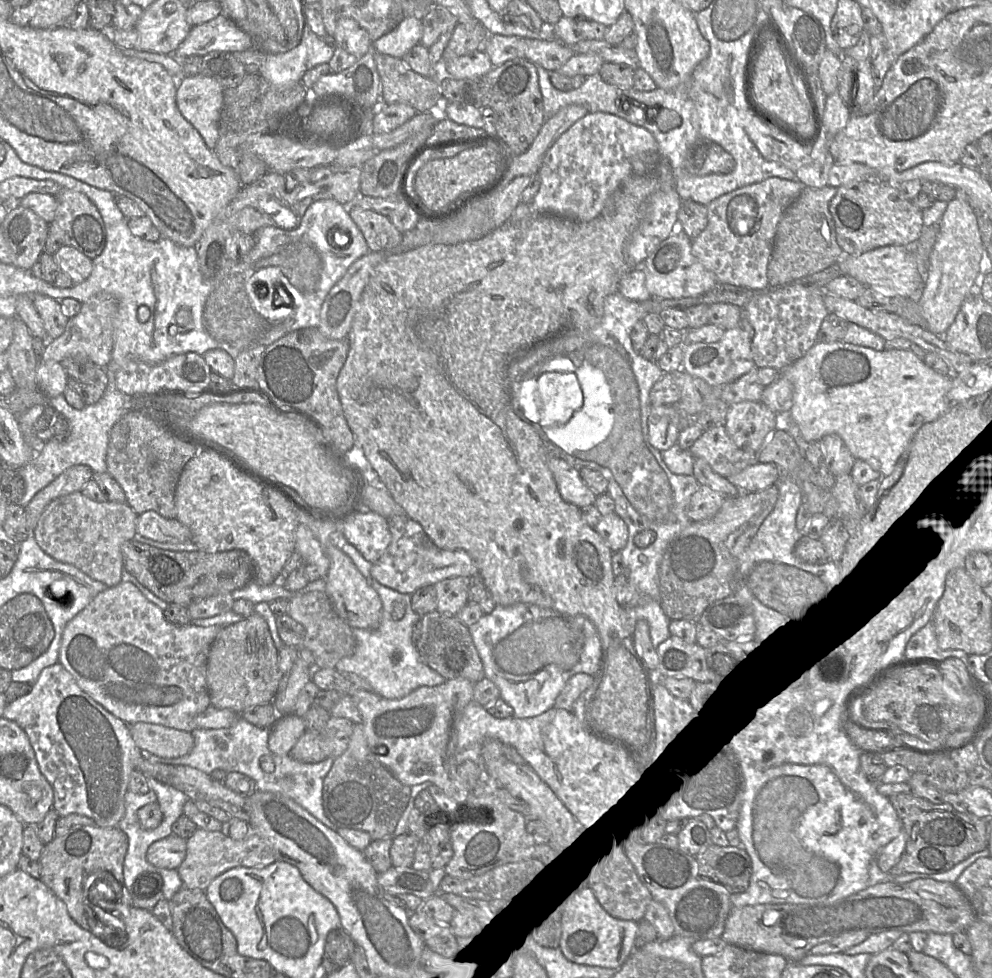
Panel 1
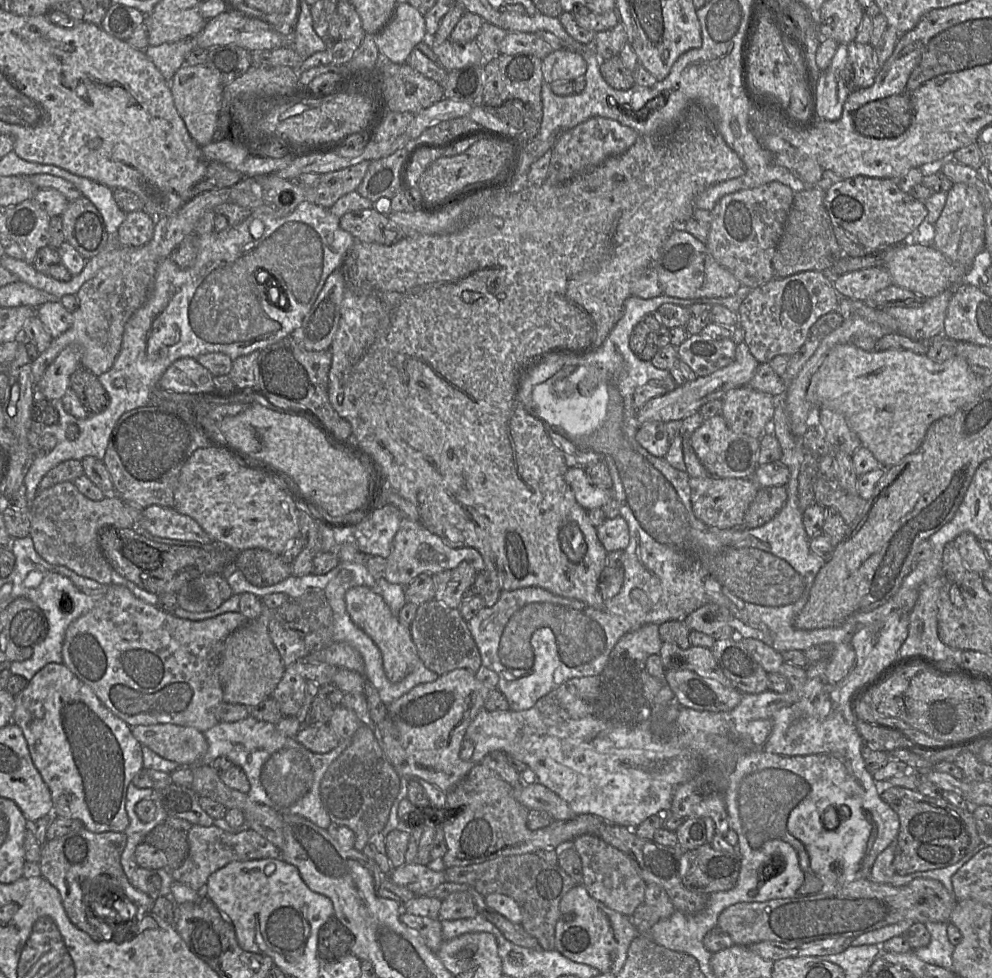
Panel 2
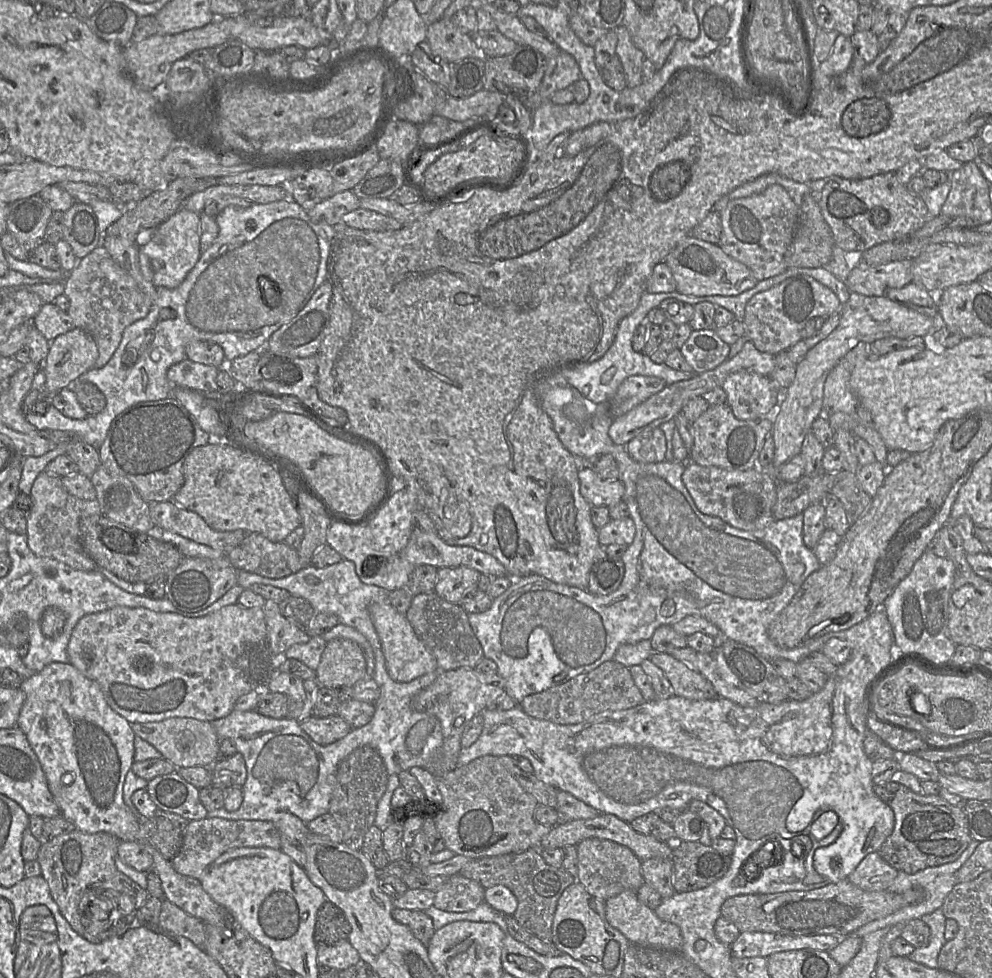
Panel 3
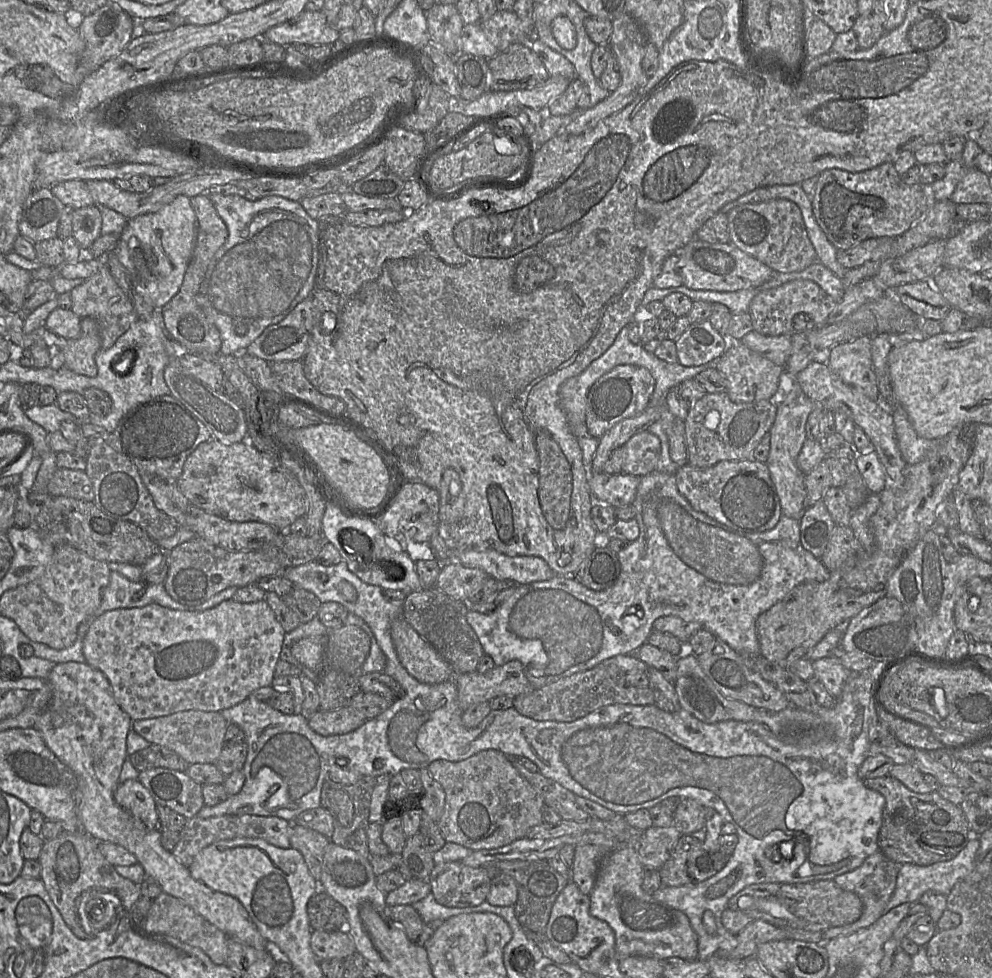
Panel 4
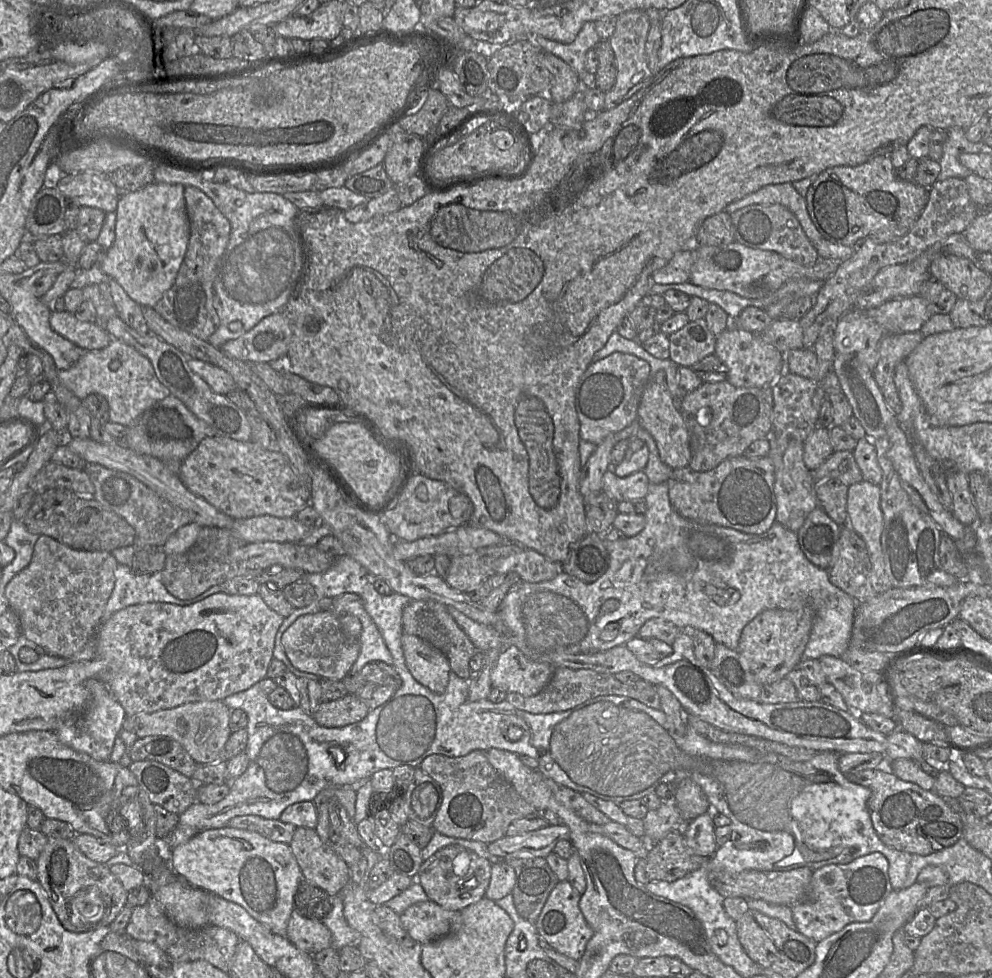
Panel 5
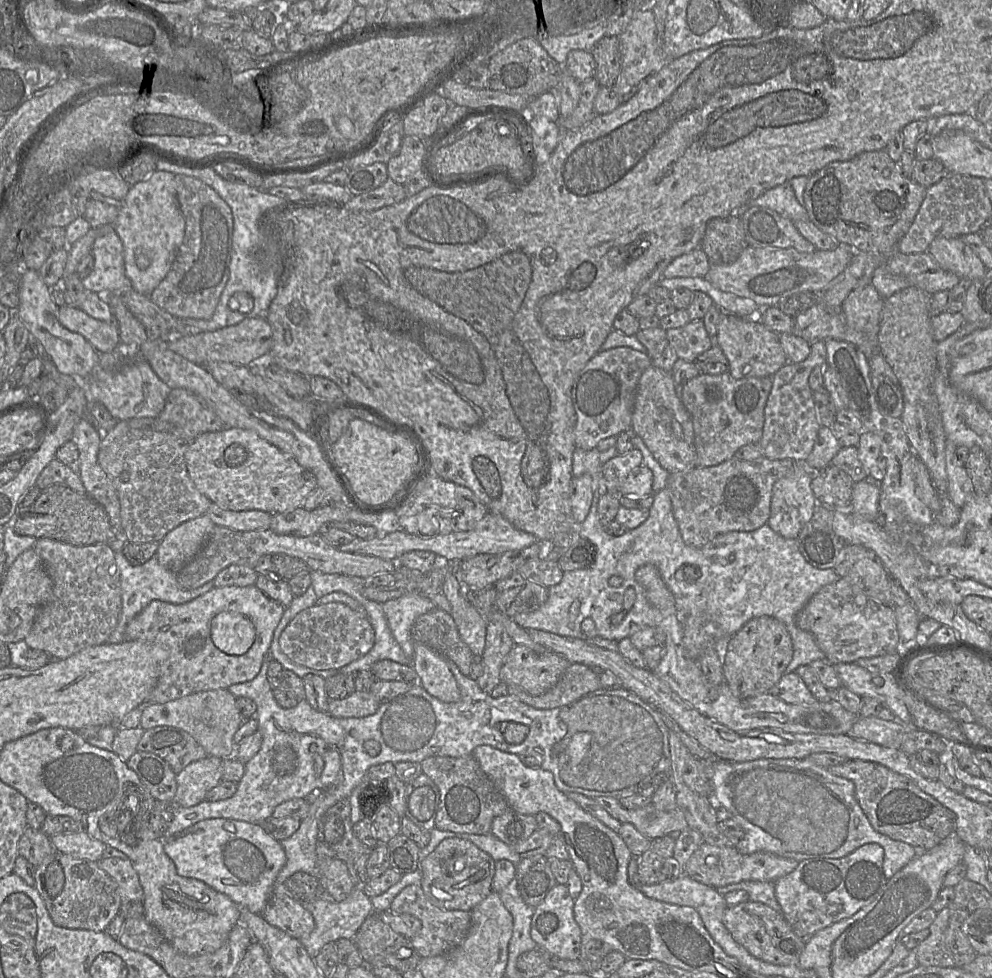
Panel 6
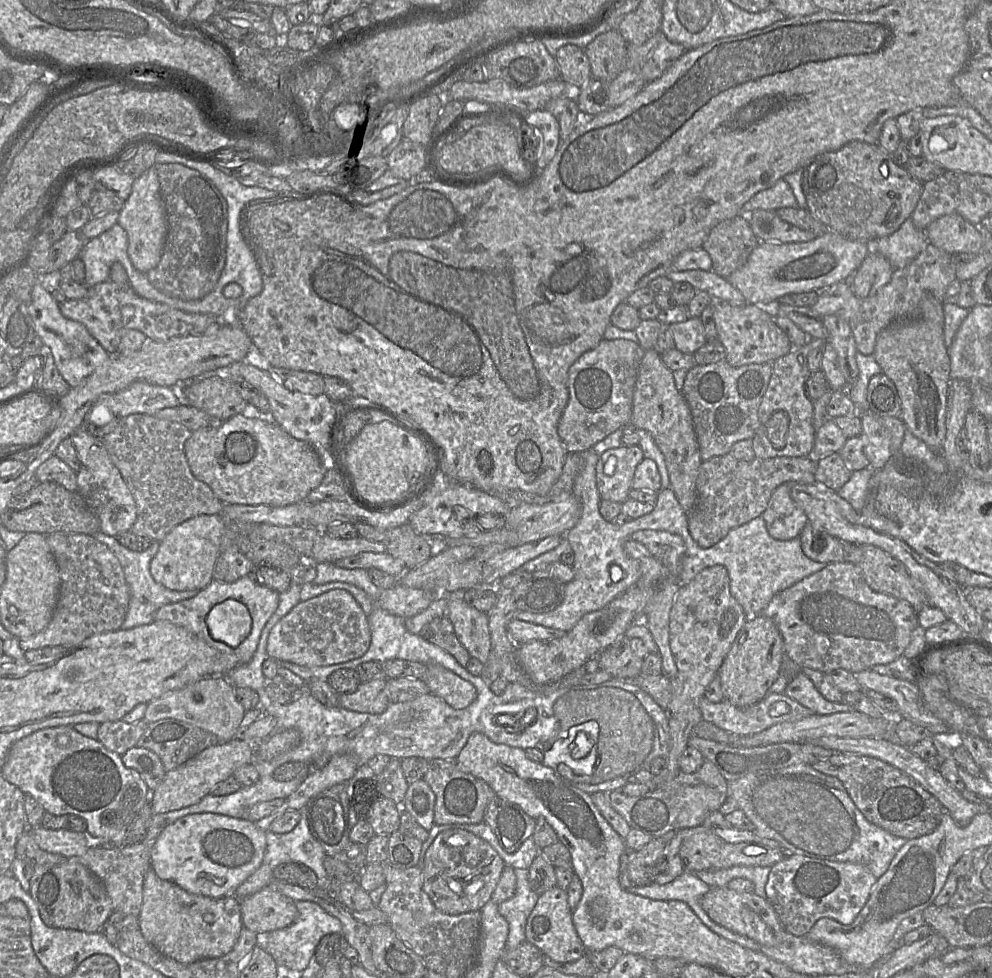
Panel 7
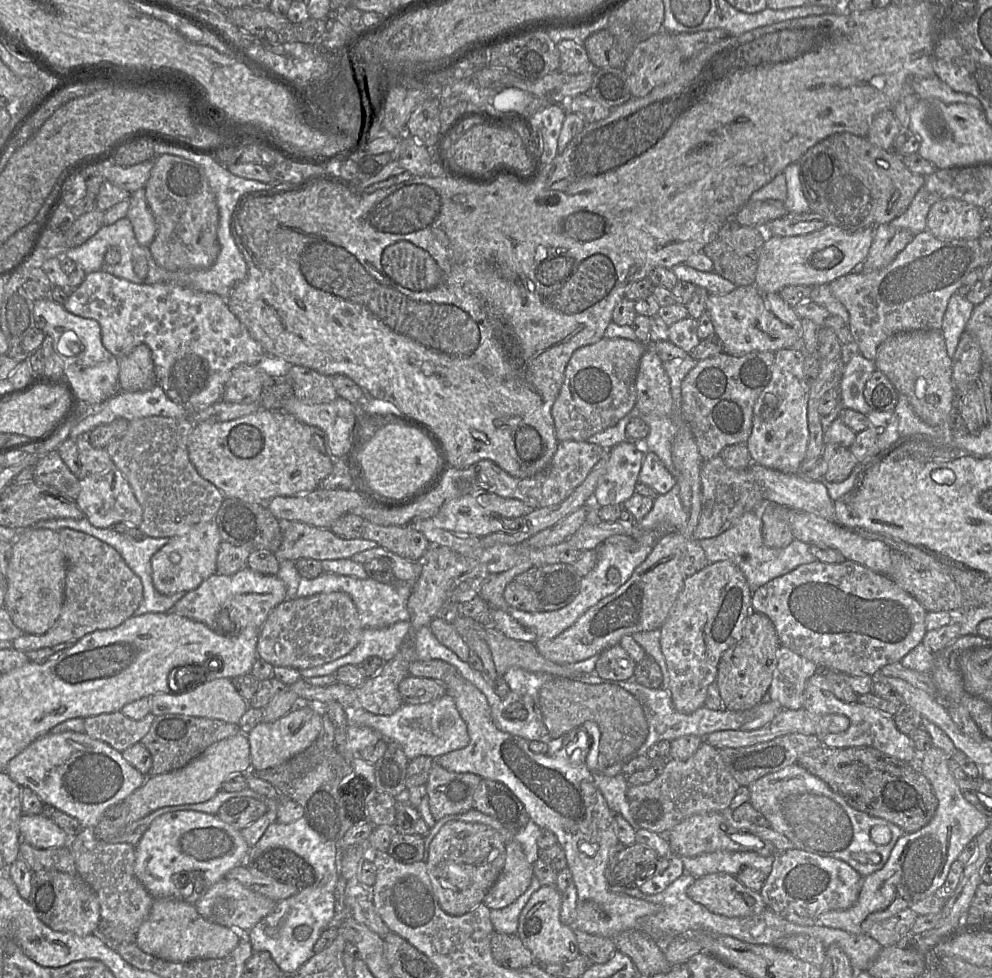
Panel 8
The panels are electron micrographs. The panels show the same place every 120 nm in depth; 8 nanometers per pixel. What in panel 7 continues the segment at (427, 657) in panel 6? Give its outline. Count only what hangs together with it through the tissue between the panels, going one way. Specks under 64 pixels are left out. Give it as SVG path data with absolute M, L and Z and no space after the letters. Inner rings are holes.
M428 664L424 681L430 693L440 697L456 710L465 709L477 698L476 688L439 664Z

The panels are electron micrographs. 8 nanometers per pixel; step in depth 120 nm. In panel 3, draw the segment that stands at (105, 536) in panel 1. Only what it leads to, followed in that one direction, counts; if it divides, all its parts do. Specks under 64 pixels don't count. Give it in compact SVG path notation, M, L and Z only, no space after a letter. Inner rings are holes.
M43 471L32 485L32 507L27 515L28 546L37 556L58 560L75 570L100 571L84 550L79 529L83 518L102 514L100 504L96 498L83 500L69 494L63 487L61 478Z

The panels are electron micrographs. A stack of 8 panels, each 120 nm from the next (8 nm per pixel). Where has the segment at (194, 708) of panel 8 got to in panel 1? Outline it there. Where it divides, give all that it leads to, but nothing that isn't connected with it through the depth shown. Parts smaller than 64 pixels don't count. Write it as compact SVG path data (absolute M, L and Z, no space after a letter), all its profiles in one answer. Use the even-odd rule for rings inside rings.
M137 722L130 726L130 734L144 754L162 758L178 758L187 755L194 747L190 732L163 725Z

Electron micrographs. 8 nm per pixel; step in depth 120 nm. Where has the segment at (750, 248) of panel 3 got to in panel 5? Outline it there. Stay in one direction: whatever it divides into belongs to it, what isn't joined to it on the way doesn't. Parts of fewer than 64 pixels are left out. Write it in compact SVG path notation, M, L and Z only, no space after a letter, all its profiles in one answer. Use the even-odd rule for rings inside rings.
M780 204L751 205L730 214L735 242L747 247L773 251L803 266L812 266L819 255L803 231L798 219Z

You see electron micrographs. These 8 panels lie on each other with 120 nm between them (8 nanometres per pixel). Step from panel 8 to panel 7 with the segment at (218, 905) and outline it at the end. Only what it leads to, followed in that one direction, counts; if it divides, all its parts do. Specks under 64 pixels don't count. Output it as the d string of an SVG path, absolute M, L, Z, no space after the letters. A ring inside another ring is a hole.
M272 886L240 900L243 926L261 938L265 933L283 929L298 918L295 901Z

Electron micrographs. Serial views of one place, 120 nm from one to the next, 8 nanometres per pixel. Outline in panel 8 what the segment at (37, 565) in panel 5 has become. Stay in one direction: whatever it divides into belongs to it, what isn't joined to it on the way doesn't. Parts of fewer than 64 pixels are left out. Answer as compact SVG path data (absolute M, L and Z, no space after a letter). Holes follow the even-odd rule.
M63 528L58 531L67 565L65 599L55 625L43 635L23 635L12 641L13 648L29 652L70 642L88 633L119 626L133 616L143 598L140 578L128 567L120 554L97 538Z

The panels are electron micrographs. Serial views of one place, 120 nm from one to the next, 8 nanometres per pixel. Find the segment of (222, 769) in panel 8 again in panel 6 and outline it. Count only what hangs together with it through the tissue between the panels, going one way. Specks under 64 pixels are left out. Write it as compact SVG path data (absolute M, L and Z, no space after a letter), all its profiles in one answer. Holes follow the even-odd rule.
M207 756L187 765L176 774L177 791L173 799L176 807L191 807L206 799L207 793L222 780L222 761Z

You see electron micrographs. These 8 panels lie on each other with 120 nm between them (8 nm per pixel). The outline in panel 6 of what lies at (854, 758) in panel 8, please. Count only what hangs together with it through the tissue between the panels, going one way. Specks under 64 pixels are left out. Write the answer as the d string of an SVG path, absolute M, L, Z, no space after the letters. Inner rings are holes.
M848 760L837 766L826 768L835 776L851 780L855 785L855 796L872 827L889 838L905 842L918 852L931 850L947 837L956 834L955 814L929 794L923 792L910 778L898 774L878 763Z

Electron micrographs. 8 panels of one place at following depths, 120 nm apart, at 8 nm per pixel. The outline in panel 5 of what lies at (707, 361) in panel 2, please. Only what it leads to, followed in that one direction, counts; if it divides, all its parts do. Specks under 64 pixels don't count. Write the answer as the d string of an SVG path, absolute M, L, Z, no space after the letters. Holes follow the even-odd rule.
M704 318L690 321L668 337L670 359L678 366L692 367L715 353L716 336L709 330Z

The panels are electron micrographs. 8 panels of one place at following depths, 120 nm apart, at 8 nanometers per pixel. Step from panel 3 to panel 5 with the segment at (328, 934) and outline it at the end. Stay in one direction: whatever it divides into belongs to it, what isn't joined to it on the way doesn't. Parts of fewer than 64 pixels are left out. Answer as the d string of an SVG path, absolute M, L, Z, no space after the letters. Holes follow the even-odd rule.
M303 879L294 896L294 909L303 917L312 920L322 919L332 906L326 891Z

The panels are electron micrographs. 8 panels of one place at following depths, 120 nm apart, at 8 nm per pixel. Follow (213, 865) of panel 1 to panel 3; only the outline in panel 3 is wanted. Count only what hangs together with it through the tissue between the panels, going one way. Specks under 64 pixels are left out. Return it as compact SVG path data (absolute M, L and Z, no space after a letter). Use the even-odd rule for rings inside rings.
M204 818L189 821L183 831L183 843L171 864L178 873L199 880L204 870L223 853L243 847L281 849L280 834L272 821Z

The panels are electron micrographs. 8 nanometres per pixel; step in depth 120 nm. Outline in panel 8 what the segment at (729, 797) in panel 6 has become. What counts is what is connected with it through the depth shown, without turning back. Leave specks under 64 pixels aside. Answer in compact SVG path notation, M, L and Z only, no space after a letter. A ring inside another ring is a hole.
M798 764L766 774L748 786L749 802L769 822L769 827L786 836L794 848L822 857L842 860L862 877L884 867L891 850L904 831L897 825L852 808L844 798L833 792L821 779L813 776ZM872 827L888 827L891 840L884 845L875 844L870 837ZM865 852L868 863L854 860L852 853Z

